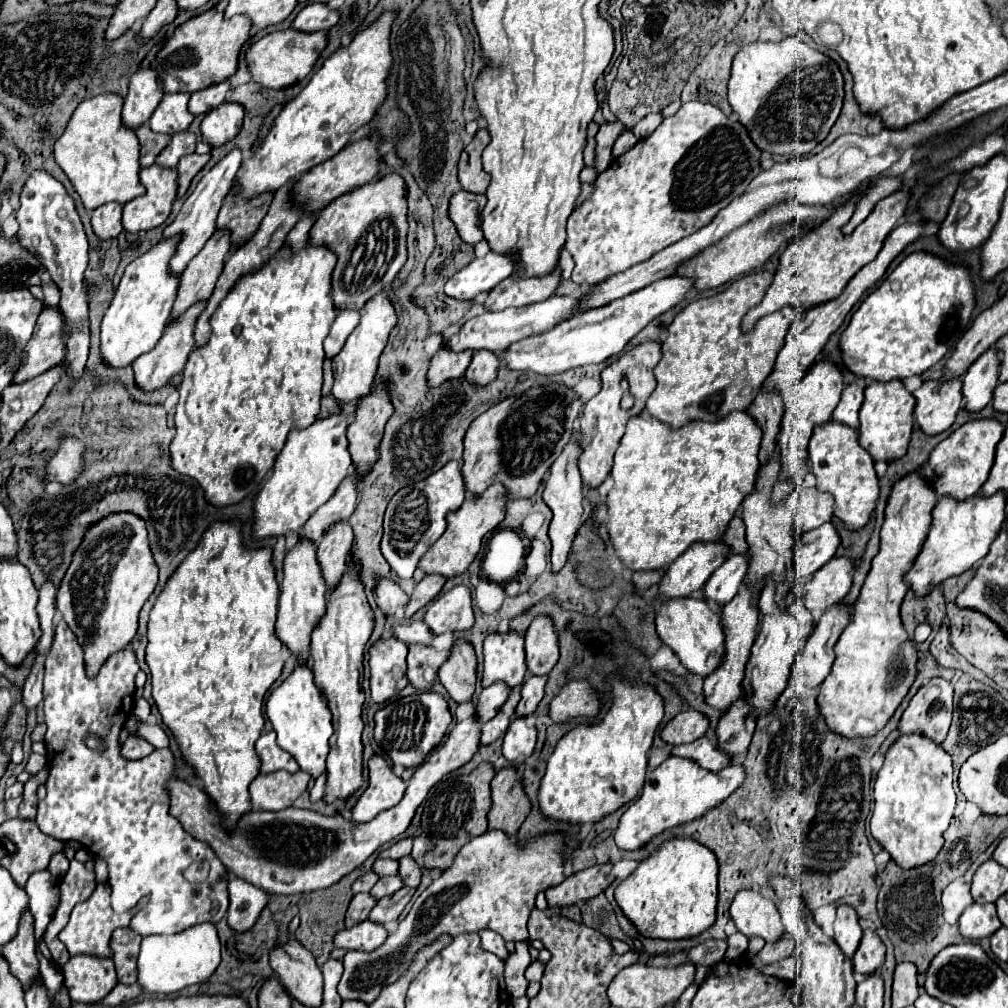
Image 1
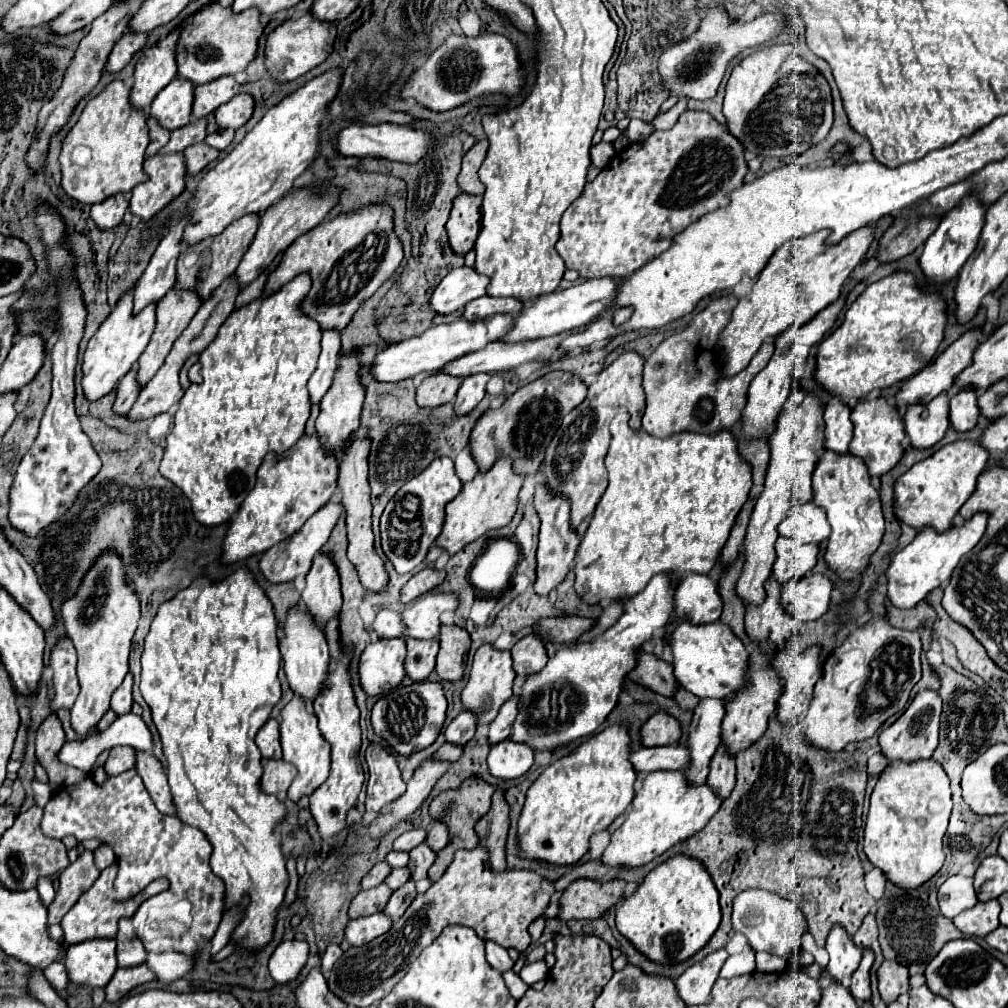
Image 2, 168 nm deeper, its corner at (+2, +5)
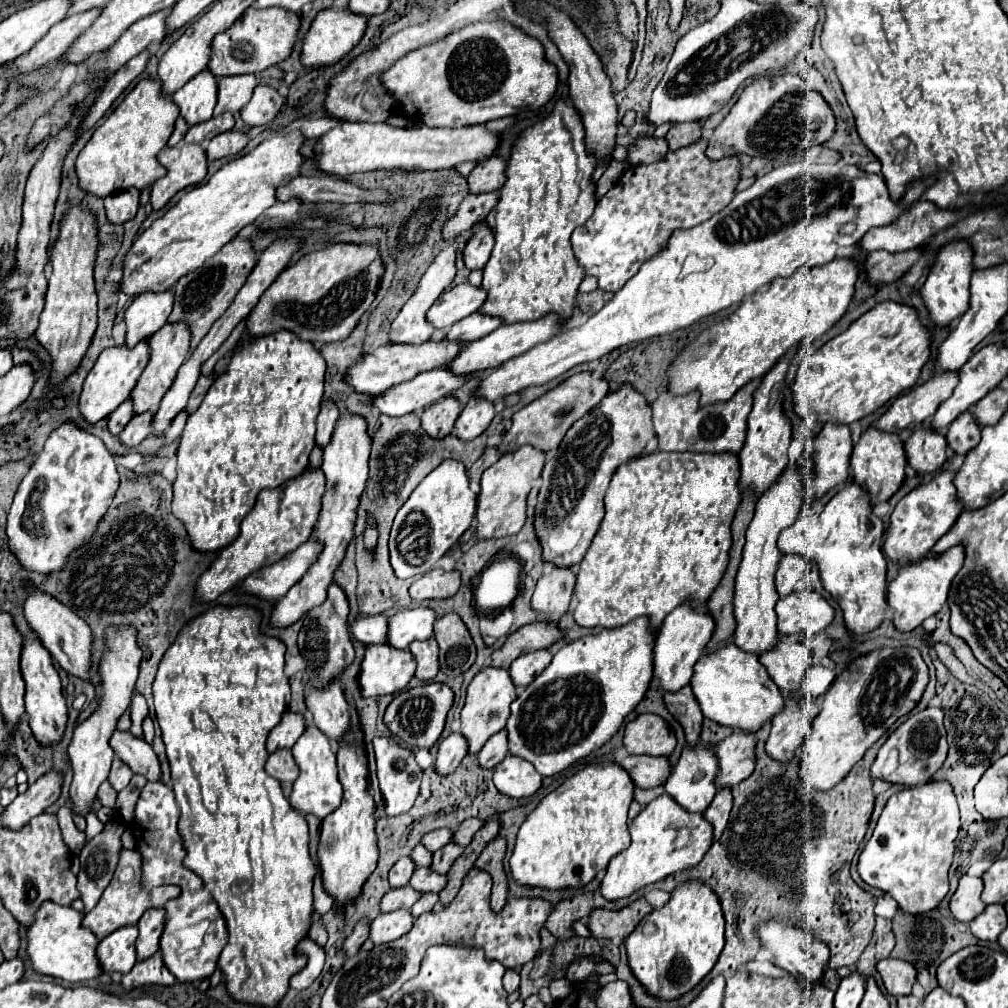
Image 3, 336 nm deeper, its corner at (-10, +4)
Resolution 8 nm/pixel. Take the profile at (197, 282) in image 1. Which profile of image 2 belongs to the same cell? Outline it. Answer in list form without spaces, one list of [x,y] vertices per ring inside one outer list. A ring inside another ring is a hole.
[[[171,289],[169,295],[165,295],[165,299],[161,299],[161,303],[157,305],[157,325],[155,325],[155,331],[151,335],[151,341],[149,341],[147,349],[143,351],[143,355],[137,361],[137,383],[139,383],[139,387],[145,387],[153,379],[153,375],[165,363],[165,357],[169,355],[175,339],[185,331],[185,327],[189,325],[189,321],[193,319],[193,315],[197,313],[199,307],[201,307],[201,303],[199,303],[197,295],[193,295],[193,293],[179,293],[175,289]]]

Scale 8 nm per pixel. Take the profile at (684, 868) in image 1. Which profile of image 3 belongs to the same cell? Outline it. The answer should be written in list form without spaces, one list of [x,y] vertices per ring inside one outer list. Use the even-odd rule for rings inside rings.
[[[689,880],[671,892],[663,908],[653,910],[627,936],[629,966],[647,992],[671,1000],[689,992],[715,966],[725,944],[725,918],[717,894],[701,880]]]

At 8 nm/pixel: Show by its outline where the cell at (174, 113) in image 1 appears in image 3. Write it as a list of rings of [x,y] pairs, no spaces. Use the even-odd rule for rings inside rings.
[[[203,70],[191,78],[183,88],[173,94],[173,102],[179,106],[181,116],[189,126],[201,124],[213,116],[217,100],[217,84],[211,72]]]

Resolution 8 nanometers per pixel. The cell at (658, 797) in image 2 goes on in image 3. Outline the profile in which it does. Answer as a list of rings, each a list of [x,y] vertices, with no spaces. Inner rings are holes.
[[[661,794],[655,800],[651,800],[647,804],[647,808],[641,810],[639,816],[633,820],[633,824],[629,826],[629,834],[631,834],[629,848],[625,848],[623,852],[613,856],[613,860],[607,866],[607,874],[601,882],[601,894],[607,900],[625,898],[625,896],[637,892],[639,888],[653,884],[657,880],[663,880],[665,876],[669,876],[677,870],[695,866],[703,858],[703,854],[709,850],[709,846],[713,844],[713,824],[709,824],[701,812],[697,812],[697,814],[687,812],[669,794]],[[681,826],[691,828],[691,842],[685,848],[675,850],[673,840]]]

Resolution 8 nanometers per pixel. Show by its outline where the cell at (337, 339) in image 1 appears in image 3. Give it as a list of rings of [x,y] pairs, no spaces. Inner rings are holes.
[[[325,400],[321,404],[321,412],[317,416],[317,444],[325,446],[329,442],[331,432],[333,432],[333,424],[337,422],[337,416],[339,416],[337,404],[333,400]]]

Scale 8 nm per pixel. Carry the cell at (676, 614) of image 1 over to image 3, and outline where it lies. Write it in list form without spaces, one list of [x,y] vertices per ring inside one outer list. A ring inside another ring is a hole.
[[[733,640],[719,644],[715,652],[707,652],[697,660],[691,676],[691,688],[703,716],[743,732],[765,726],[777,712],[781,712],[785,702],[781,690],[773,684],[765,666],[759,662],[759,656],[737,648]]]

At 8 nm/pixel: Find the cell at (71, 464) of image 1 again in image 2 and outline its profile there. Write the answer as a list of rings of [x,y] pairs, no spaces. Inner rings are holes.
[[[49,205],[37,207],[37,225],[41,227],[41,239],[47,247],[47,259],[51,265],[51,275],[61,277],[59,285],[59,297],[61,297],[61,319],[59,319],[59,339],[51,347],[51,359],[53,359],[53,395],[49,405],[45,407],[39,435],[29,449],[29,453],[21,459],[15,481],[11,485],[9,493],[9,521],[13,529],[37,537],[49,523],[55,523],[55,519],[61,519],[69,507],[73,507],[73,499],[81,493],[85,483],[93,479],[101,469],[101,459],[97,451],[93,449],[89,437],[83,433],[79,425],[79,417],[75,415],[73,397],[73,375],[75,375],[75,363],[77,363],[77,349],[79,341],[83,337],[85,327],[85,305],[81,299],[81,289],[77,287],[77,281],[73,279],[73,255],[65,249],[65,225],[59,217],[59,213]]]

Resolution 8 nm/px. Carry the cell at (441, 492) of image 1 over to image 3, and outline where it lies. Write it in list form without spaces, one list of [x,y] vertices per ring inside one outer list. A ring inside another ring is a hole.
[[[443,460],[409,496],[397,512],[389,538],[391,564],[399,578],[421,576],[449,552],[459,536],[471,526],[475,514],[475,494],[469,488],[465,466],[459,460]]]

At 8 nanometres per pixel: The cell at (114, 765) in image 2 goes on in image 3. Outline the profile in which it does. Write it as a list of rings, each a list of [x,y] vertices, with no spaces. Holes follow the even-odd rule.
[[[113,758],[113,766],[111,766],[111,772],[109,772],[109,782],[111,782],[111,786],[117,790],[117,792],[121,792],[127,784],[129,784],[129,780],[133,778],[133,772],[131,772],[131,768],[121,760],[121,758]]]

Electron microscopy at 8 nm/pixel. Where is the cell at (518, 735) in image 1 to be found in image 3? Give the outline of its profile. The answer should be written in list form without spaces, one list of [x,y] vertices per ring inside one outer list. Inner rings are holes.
[[[505,756],[501,764],[493,770],[493,782],[499,788],[499,792],[513,796],[513,798],[525,798],[531,796],[541,786],[543,776],[529,764],[529,760],[521,760],[519,756]]]

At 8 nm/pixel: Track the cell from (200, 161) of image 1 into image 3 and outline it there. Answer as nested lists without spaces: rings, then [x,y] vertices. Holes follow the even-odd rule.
[[[235,130],[223,132],[221,136],[215,136],[209,142],[209,146],[207,146],[207,160],[213,162],[213,160],[225,158],[225,156],[233,156],[239,150],[243,150],[245,144],[247,144],[247,136],[243,132],[235,132]]]

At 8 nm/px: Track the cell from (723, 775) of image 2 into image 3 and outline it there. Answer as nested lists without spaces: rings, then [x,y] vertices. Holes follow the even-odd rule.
[[[719,788],[719,792],[715,794],[711,806],[705,810],[705,818],[713,824],[713,840],[717,840],[721,836],[721,832],[727,826],[729,820],[729,812],[733,808],[733,792],[731,788]]]

